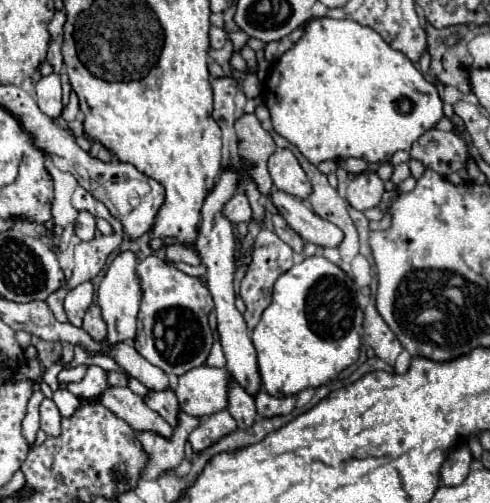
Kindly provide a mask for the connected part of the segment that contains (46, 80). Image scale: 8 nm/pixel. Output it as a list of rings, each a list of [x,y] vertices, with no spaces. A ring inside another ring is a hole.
[[[50,73],[36,83],[36,101],[40,105],[40,111],[52,119],[62,113],[62,87],[56,73]]]

